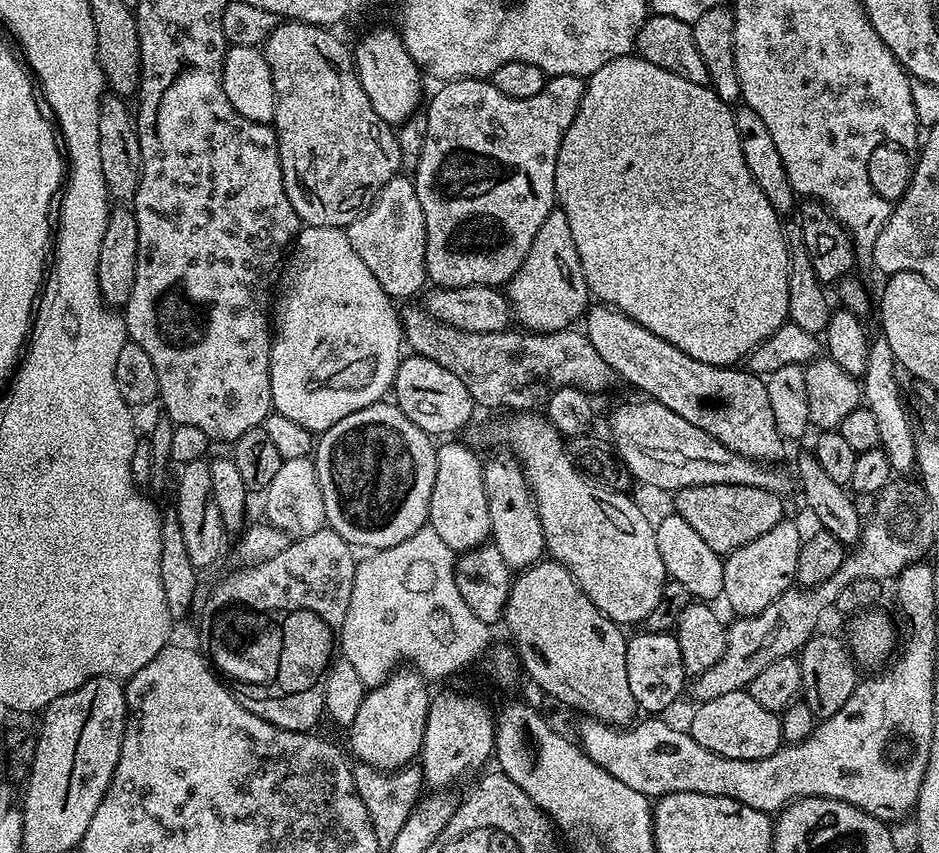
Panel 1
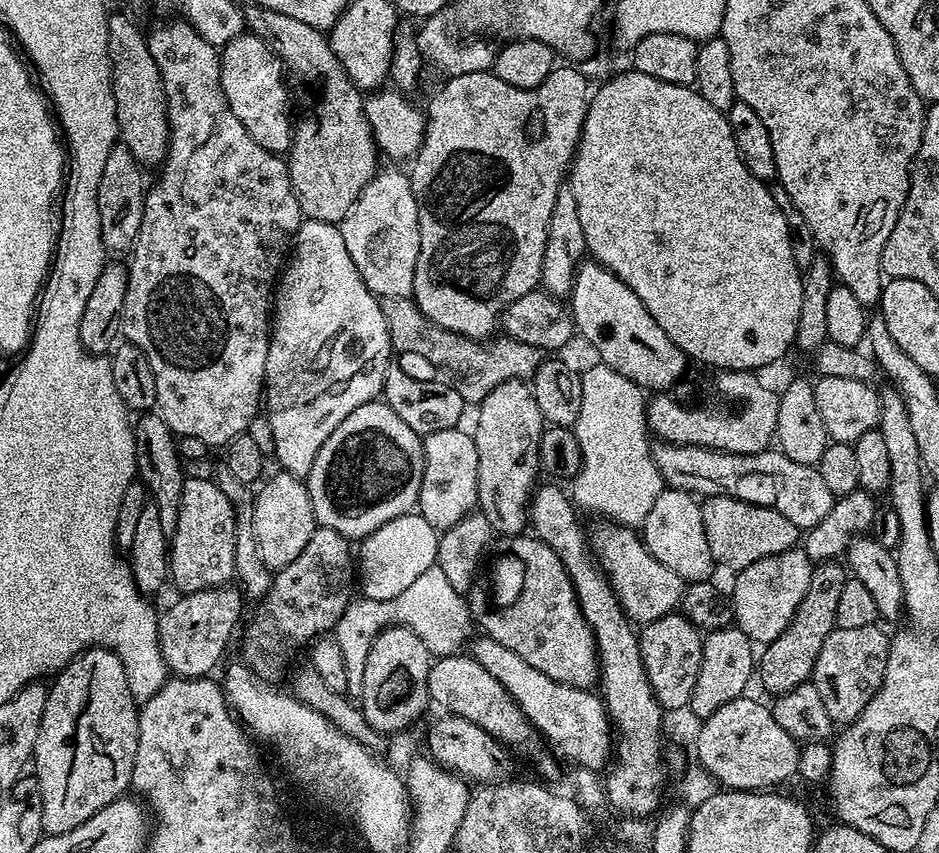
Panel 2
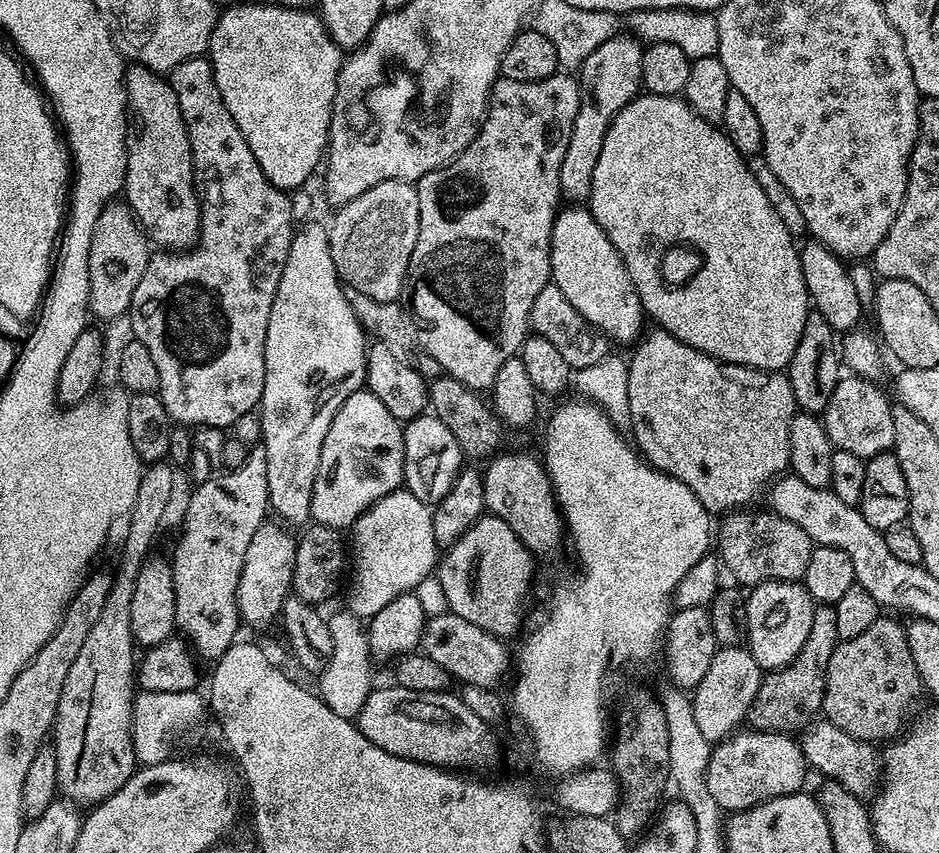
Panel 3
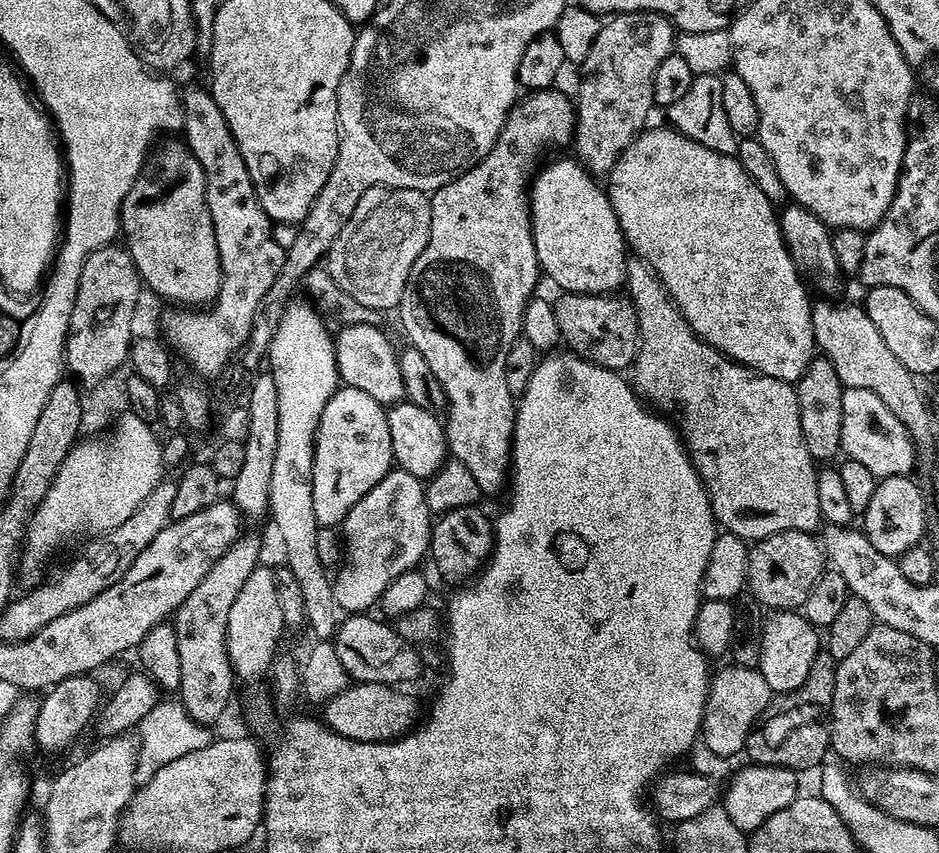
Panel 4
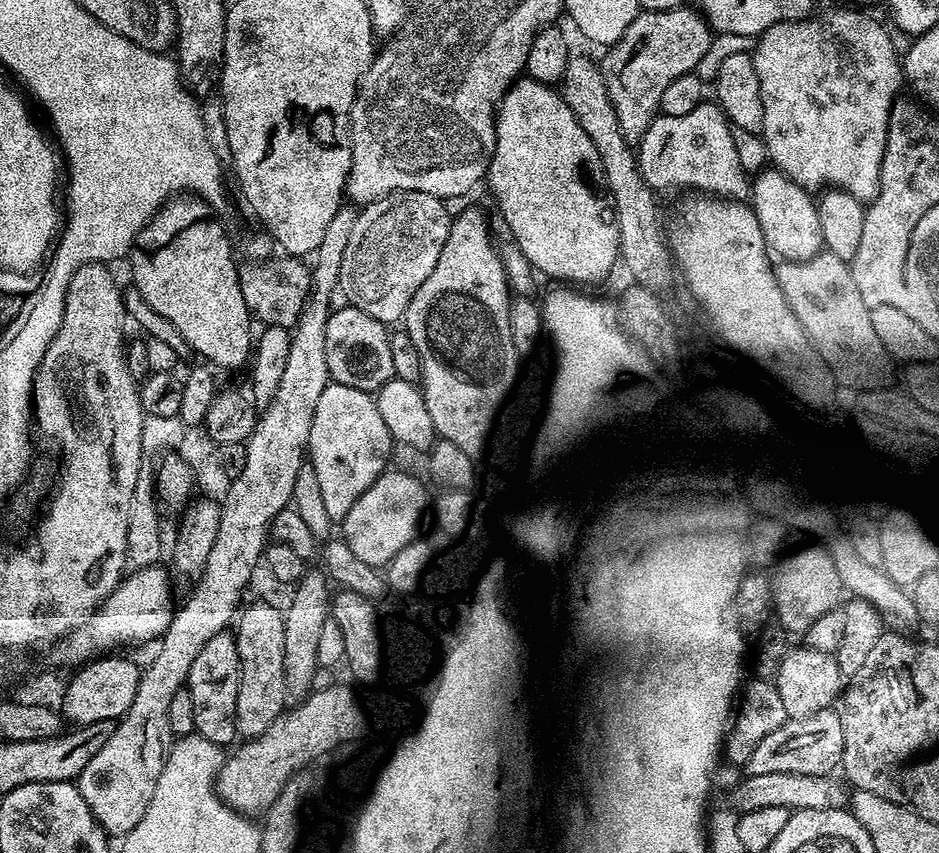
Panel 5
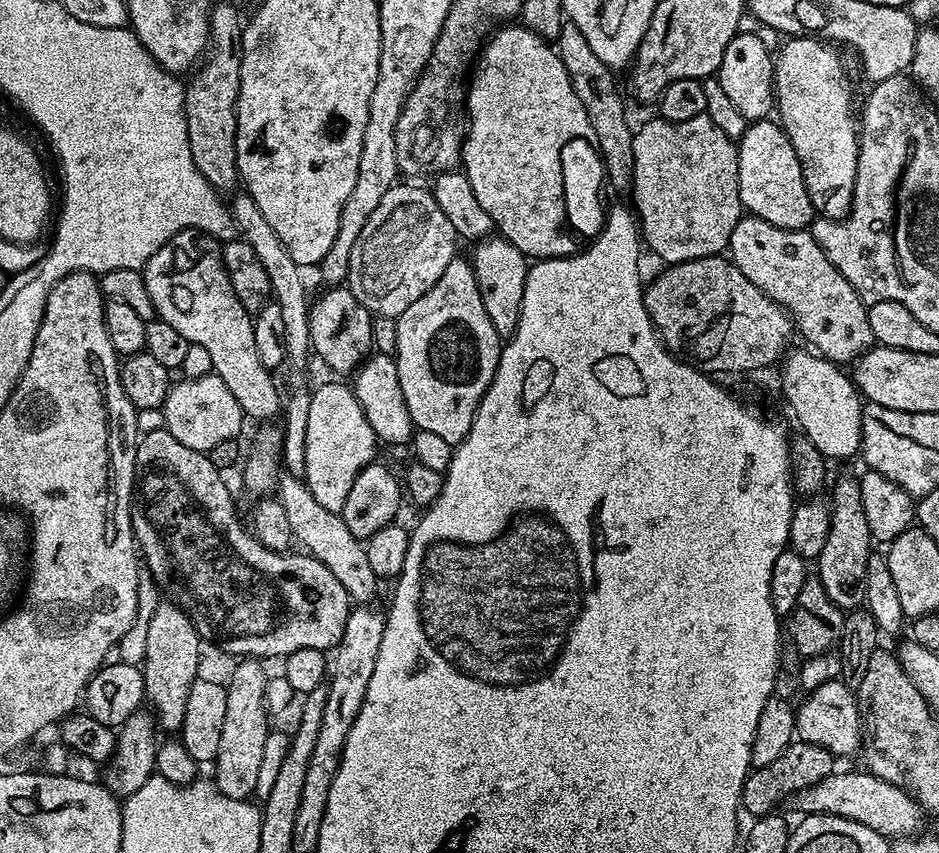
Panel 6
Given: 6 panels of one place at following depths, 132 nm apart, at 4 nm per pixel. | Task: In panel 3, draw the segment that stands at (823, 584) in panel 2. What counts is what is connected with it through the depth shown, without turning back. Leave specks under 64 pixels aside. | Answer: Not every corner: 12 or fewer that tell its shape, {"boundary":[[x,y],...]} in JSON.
{"boundary":[[817,607],[802,650],[761,679],[746,717],[796,734],[821,715],[841,638]]}

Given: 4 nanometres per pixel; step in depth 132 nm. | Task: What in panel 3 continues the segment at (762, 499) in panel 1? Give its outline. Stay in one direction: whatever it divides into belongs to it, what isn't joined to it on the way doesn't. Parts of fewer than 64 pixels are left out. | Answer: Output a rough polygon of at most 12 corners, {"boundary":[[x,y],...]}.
{"boundary":[[733,510],[718,556],[740,586],[803,581],[810,534],[771,510]]}

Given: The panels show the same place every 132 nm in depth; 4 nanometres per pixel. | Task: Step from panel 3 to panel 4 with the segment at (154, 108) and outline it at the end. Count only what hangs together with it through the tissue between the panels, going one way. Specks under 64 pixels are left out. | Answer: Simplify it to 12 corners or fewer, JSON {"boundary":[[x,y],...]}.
{"boundary":[[157,147],[120,207],[143,287],[208,306],[222,270],[204,171]]}

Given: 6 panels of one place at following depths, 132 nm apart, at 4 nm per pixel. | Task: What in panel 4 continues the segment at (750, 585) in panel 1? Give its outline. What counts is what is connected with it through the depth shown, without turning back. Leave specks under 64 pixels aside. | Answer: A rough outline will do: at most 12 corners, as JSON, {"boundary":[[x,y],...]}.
{"boundary":[[796,610],[759,631],[759,670],[773,694],[798,690],[822,650]]}

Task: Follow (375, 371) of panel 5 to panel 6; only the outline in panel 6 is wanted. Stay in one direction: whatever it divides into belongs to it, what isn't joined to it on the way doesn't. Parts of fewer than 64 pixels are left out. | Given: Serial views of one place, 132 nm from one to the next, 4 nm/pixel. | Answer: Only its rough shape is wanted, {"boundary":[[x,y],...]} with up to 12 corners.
{"boundary":[[346,286],[311,301],[311,351],[355,373],[373,351],[369,312]]}

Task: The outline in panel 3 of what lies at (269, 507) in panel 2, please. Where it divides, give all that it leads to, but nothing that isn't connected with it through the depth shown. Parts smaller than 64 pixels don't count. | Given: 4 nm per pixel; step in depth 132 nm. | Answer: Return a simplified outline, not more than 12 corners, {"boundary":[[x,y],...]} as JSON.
{"boundary":[[265,522],[238,578],[240,619],[275,621],[292,592],[297,537]]}

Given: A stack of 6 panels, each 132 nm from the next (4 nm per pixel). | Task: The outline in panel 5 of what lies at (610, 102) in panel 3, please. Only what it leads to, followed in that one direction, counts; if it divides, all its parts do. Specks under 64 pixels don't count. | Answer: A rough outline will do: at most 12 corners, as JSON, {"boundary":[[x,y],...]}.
{"boundary":[[695,7],[641,11],[599,61],[629,144],[713,29]]}

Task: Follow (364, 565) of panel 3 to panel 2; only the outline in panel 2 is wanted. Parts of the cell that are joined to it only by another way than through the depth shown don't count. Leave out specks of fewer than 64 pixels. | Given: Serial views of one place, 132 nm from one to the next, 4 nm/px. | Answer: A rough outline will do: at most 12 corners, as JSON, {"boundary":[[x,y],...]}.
{"boundary":[[399,516],[358,544],[363,599],[398,598],[433,568],[438,530]]}

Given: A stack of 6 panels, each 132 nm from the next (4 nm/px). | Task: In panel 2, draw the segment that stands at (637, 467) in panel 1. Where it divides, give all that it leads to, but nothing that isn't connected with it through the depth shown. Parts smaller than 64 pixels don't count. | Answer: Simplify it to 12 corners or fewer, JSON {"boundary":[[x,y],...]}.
{"boundary":[[660,442],[668,488],[774,507],[801,530],[834,503],[819,467]]}

